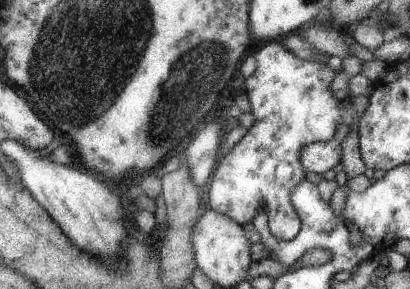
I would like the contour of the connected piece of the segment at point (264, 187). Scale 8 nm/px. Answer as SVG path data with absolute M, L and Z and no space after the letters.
M277 40L255 45L253 53L257 67L244 82L244 94L255 124L221 158L209 186L209 205L243 226L254 223L259 212L267 210L271 234L290 241L303 229L291 202L295 186L307 178L301 152L307 144L334 139L349 99L337 98L333 80L338 74L323 59L301 60Z

